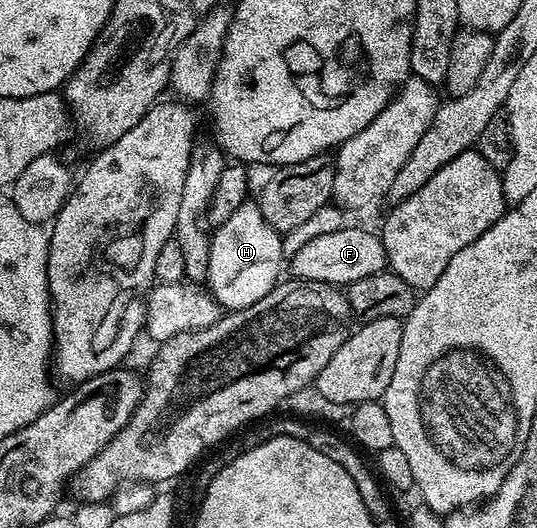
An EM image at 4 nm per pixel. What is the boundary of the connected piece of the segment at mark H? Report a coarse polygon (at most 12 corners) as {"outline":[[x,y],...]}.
{"outline":[[249,202],[211,233],[206,284],[223,309],[281,279],[281,233]]}

